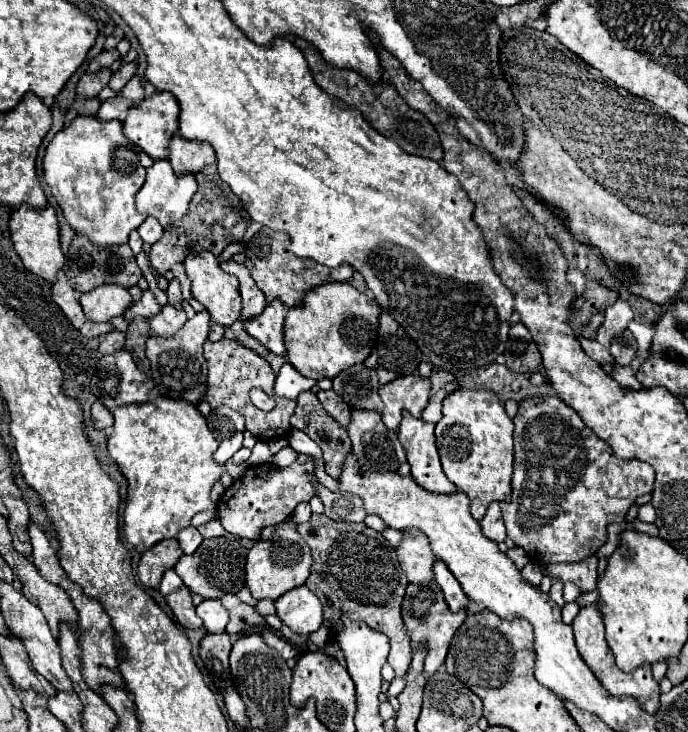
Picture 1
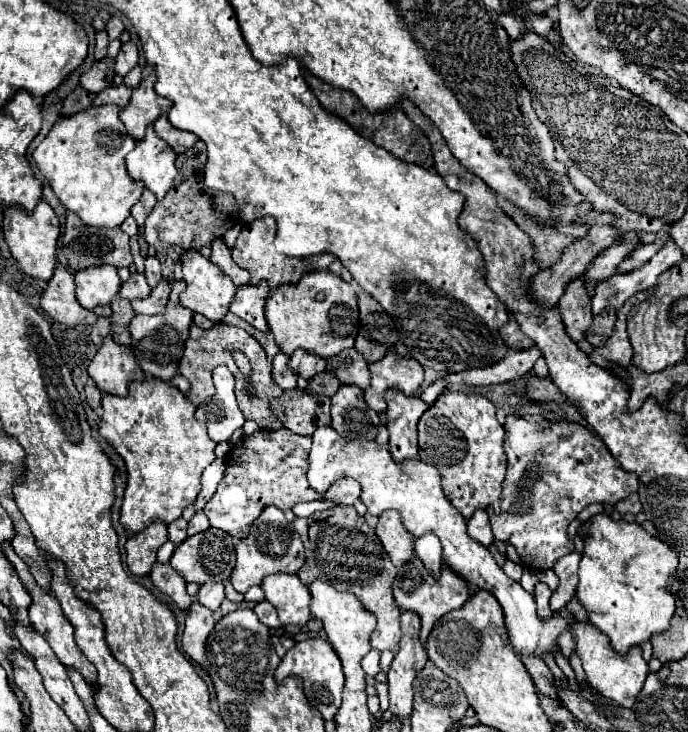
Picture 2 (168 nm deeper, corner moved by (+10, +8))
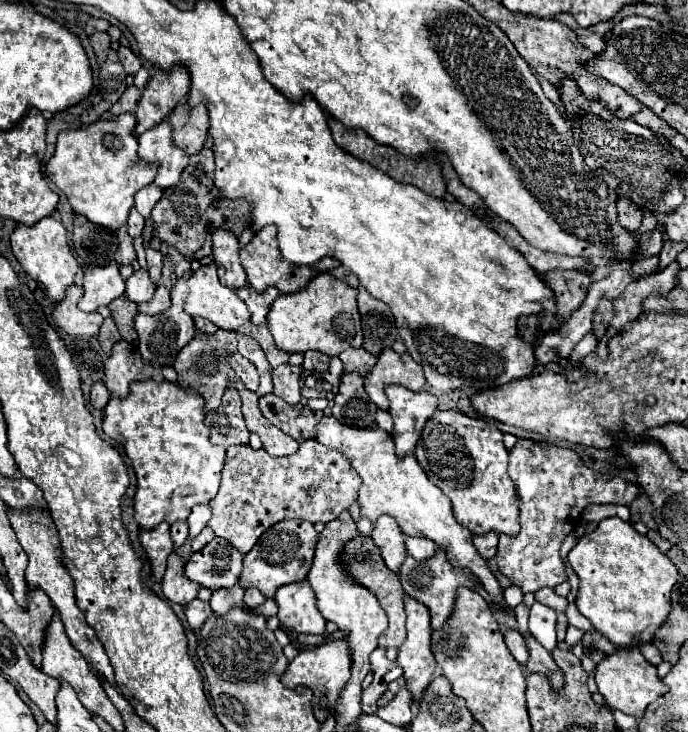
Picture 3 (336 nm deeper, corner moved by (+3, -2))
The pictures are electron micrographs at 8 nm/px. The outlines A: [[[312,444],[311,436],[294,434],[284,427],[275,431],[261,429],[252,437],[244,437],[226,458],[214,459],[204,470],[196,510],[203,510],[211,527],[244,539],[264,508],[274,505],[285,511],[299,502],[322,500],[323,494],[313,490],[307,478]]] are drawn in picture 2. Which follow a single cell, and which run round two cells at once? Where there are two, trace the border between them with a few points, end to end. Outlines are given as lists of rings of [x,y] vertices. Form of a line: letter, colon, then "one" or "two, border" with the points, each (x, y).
A: two, border (226, 458), (224, 460), (225, 471), (217, 483), (215, 491), (203, 506), (203, 509)

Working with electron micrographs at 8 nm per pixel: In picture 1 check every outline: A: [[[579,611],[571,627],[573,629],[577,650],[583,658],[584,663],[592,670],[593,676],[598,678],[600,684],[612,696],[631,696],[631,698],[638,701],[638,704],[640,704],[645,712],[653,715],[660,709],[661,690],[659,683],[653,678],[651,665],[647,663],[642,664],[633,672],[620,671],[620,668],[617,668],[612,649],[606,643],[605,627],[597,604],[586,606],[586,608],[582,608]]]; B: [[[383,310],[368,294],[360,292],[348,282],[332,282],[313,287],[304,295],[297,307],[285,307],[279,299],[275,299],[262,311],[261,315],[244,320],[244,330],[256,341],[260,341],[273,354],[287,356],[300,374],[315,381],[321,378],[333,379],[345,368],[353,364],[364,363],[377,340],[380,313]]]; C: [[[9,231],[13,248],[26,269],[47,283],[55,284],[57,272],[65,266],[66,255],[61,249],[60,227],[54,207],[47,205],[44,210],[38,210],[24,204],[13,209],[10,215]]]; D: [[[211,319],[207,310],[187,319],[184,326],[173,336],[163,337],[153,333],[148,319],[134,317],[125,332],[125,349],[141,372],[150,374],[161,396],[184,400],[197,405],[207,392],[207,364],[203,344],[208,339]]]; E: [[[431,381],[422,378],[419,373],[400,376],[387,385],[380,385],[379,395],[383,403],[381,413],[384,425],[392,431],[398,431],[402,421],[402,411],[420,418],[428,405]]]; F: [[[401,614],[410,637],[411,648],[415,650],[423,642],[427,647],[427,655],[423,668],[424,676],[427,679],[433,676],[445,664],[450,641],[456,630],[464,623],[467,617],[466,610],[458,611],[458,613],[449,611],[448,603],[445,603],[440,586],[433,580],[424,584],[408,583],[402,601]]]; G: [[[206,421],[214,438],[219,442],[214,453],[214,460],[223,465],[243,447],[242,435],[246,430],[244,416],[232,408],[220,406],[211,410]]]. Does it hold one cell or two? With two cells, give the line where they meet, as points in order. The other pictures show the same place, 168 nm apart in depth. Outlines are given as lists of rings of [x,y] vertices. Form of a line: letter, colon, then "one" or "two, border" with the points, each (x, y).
A: one
B: two, border (289, 307), (283, 318), (282, 325), (285, 354)
C: one
D: two, border (153, 333), (144, 344), (144, 352), (149, 362), (150, 373)
E: one
F: one
G: one

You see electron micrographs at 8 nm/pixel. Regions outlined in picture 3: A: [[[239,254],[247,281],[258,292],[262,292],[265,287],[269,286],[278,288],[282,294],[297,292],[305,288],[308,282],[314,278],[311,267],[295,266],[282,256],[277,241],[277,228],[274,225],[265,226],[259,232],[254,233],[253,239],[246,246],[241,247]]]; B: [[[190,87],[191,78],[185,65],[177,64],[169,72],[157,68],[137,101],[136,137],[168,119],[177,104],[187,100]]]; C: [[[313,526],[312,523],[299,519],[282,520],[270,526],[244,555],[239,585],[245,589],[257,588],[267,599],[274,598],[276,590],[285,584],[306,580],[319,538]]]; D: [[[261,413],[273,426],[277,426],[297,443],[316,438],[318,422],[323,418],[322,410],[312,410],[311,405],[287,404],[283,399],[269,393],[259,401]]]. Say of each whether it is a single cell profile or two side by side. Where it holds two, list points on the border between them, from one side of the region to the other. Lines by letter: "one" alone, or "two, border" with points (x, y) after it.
A: one
B: one
C: one
D: one

